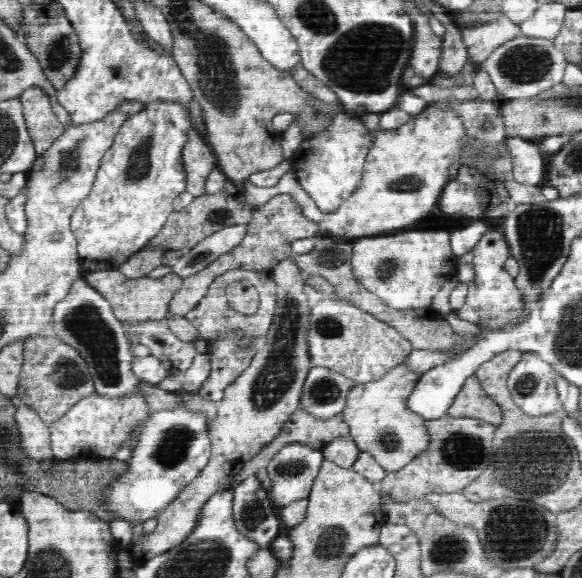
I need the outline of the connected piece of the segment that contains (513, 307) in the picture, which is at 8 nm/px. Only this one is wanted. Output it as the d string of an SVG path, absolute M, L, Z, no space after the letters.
M489 230L474 246L472 253L474 253L473 266L476 277L468 288L465 304L456 311L456 316L468 322L478 323L485 330L506 329L511 327L511 322L514 319L522 322L530 312L525 312L526 307L520 299L516 283L513 282L513 277L506 271L505 265L510 255L509 245L504 234L496 232L496 230Z

